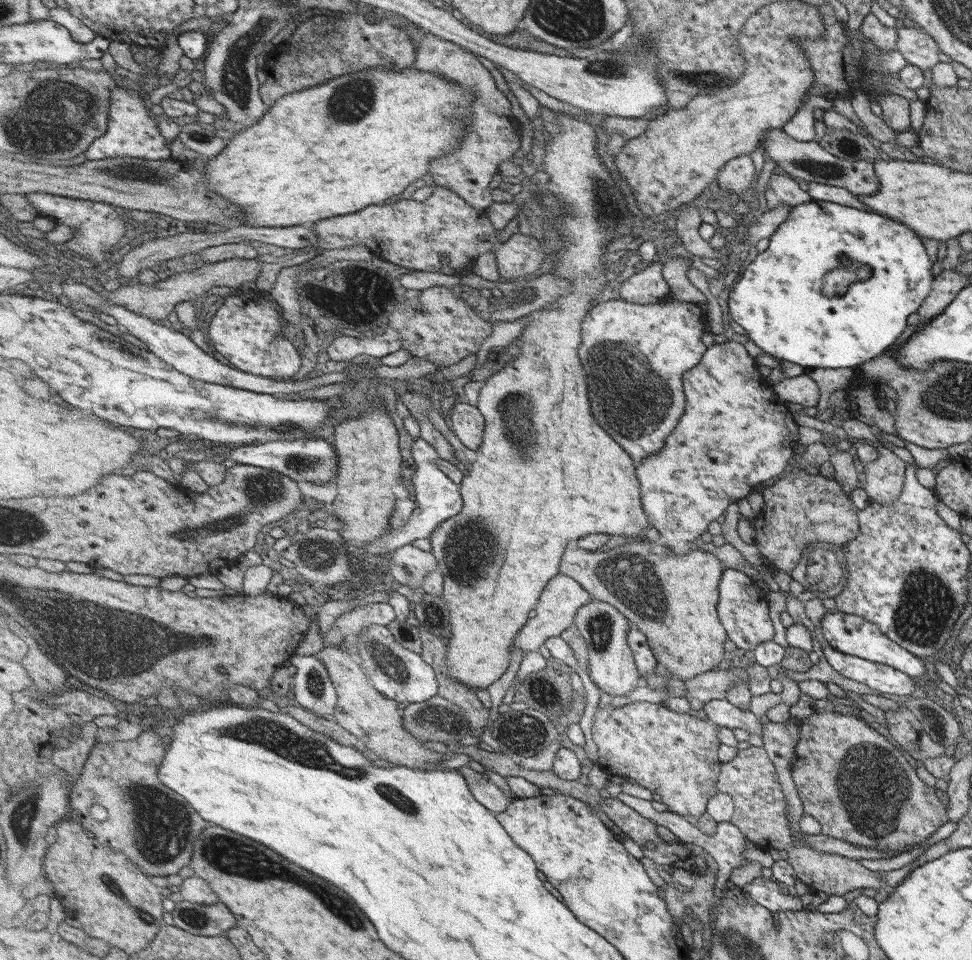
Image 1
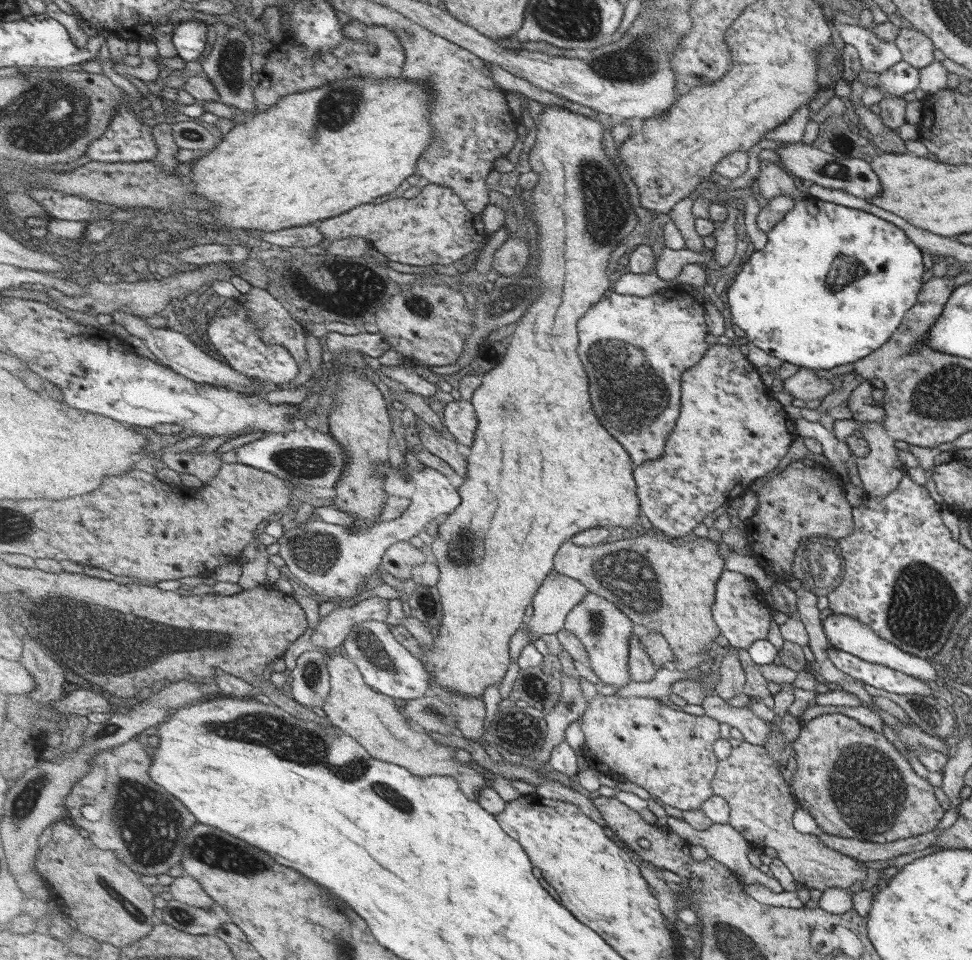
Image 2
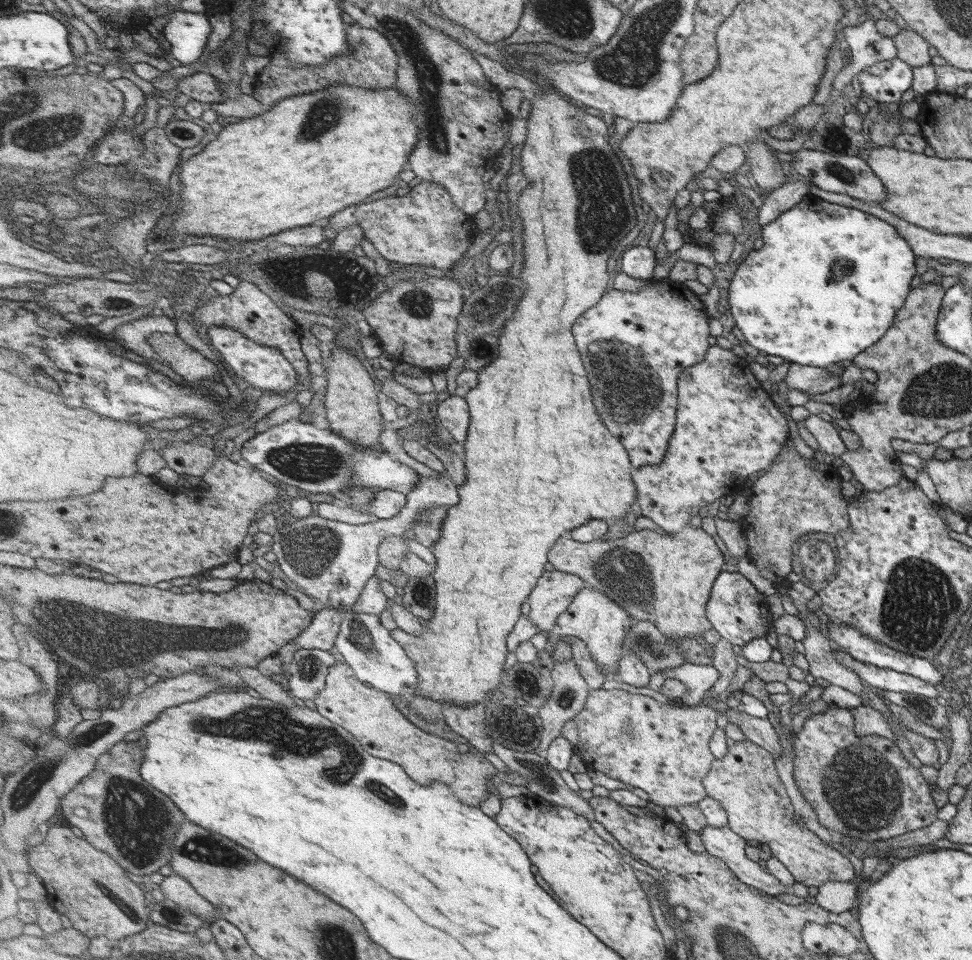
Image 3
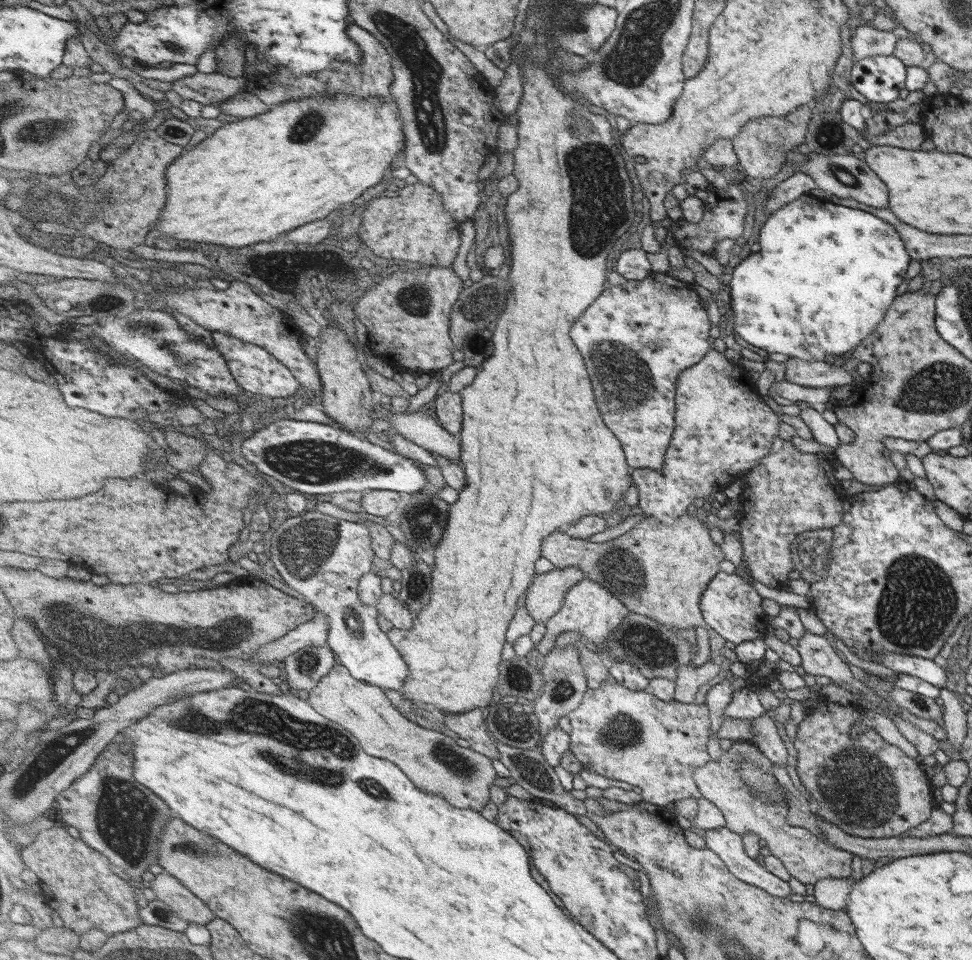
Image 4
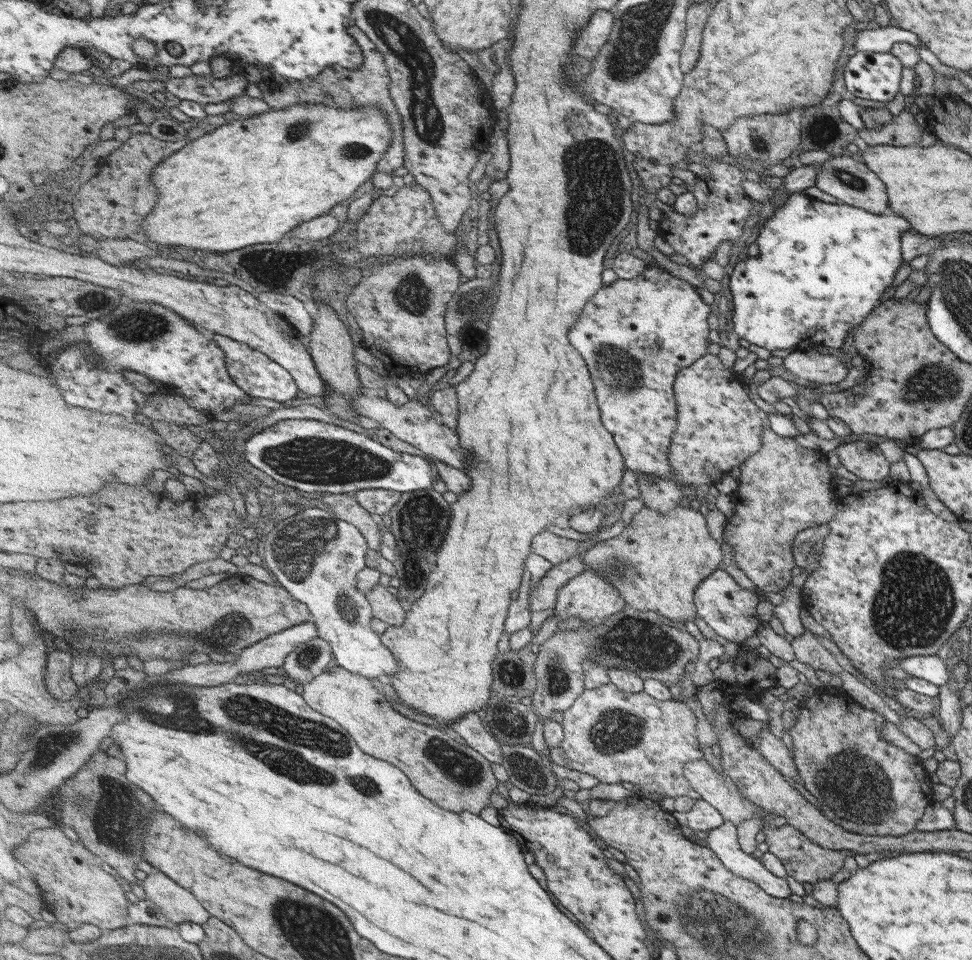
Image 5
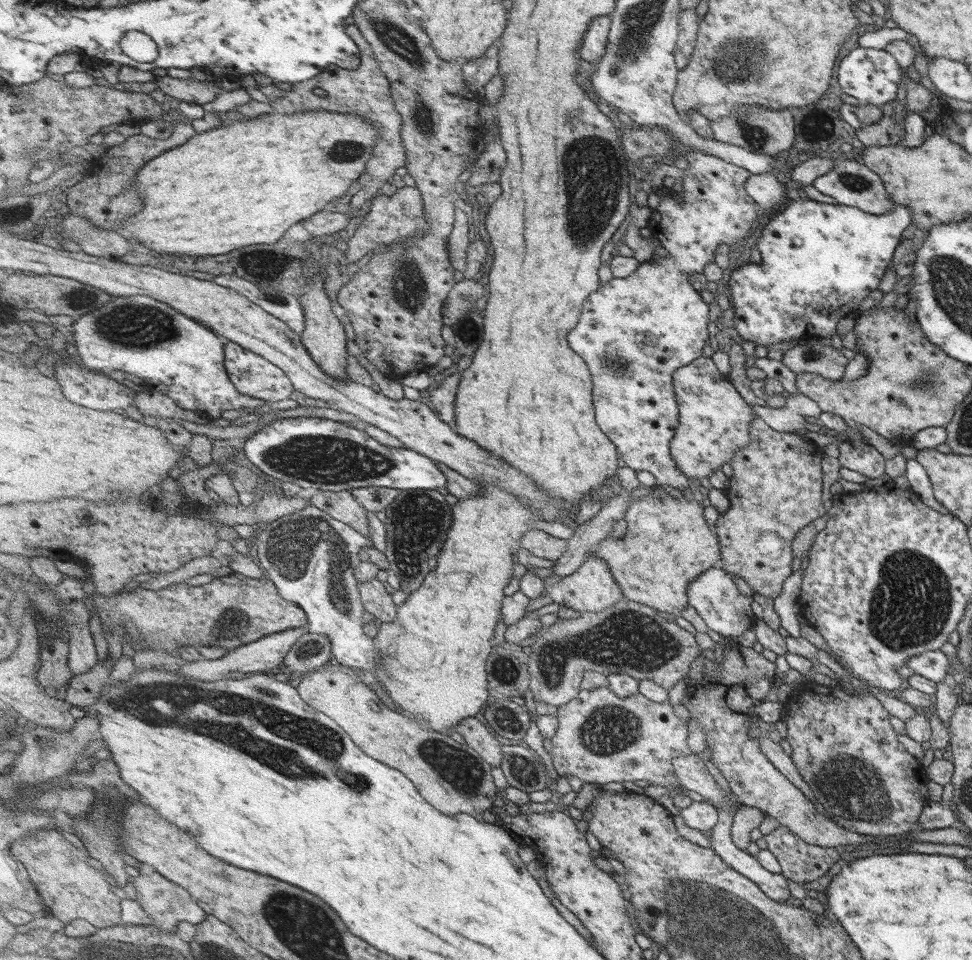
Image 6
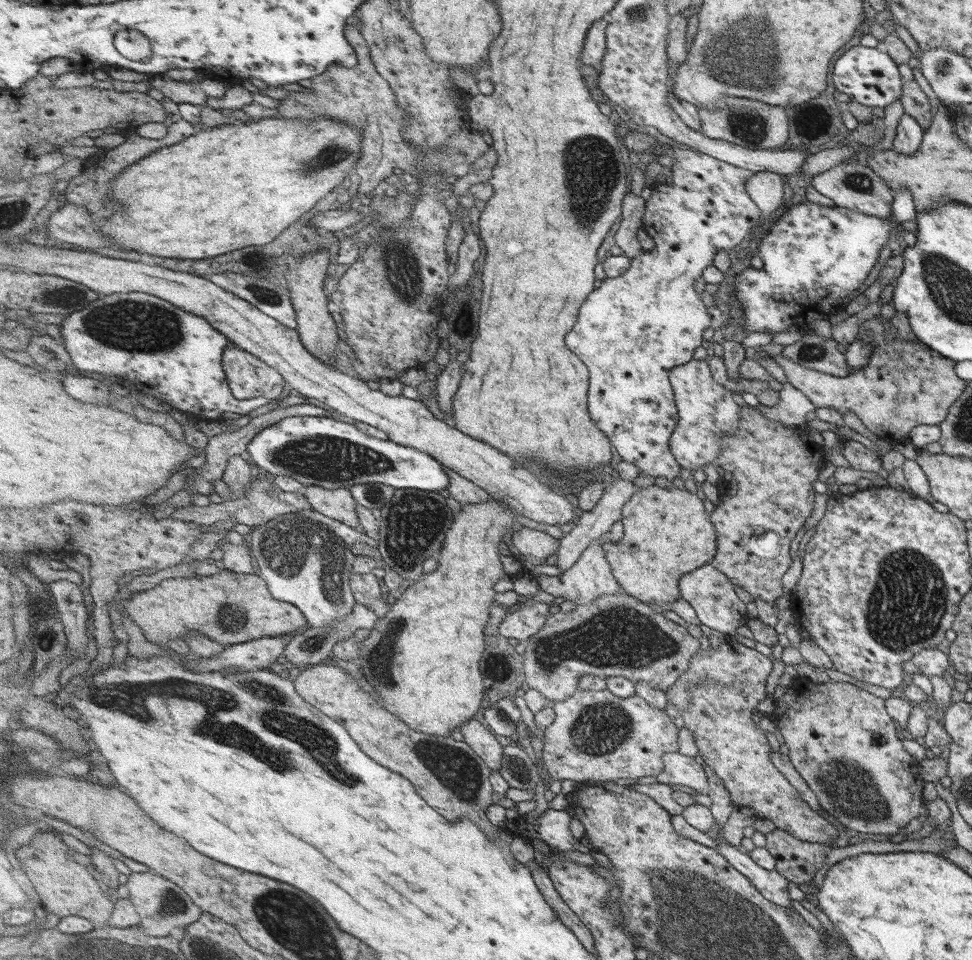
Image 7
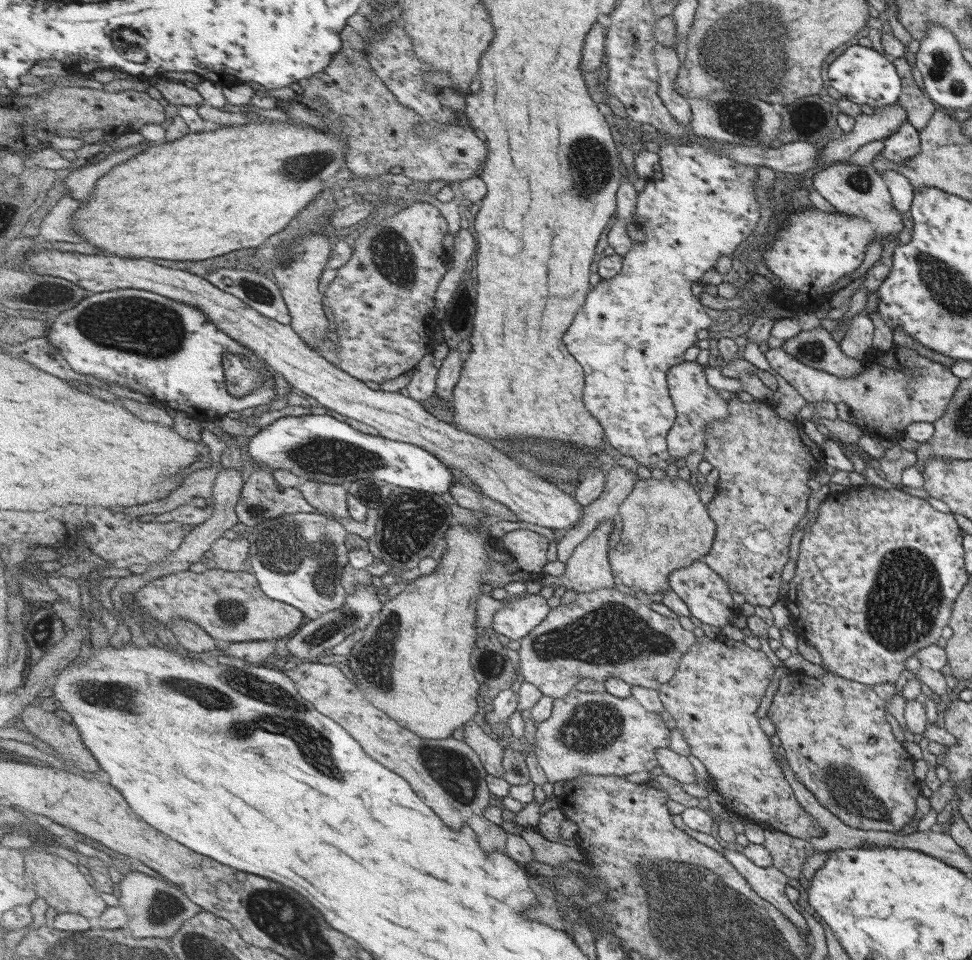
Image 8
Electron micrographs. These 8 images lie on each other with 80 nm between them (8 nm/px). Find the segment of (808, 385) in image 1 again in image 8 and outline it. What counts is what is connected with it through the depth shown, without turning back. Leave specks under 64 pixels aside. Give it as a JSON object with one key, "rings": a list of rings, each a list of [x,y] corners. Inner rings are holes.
{"rings":[[[821,326],[799,331],[795,337],[784,341],[781,348],[796,358],[797,362],[833,376],[845,378],[865,370],[866,361],[845,356],[839,349],[838,342]]]}

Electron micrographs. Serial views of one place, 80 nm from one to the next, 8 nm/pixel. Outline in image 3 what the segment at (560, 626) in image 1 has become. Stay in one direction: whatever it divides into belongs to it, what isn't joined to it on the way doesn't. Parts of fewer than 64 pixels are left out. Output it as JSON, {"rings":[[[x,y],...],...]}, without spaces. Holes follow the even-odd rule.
{"rings":[[[557,570],[545,572],[527,601],[531,621],[541,631],[551,632],[560,613],[567,612],[586,586],[586,580],[576,574]]]}

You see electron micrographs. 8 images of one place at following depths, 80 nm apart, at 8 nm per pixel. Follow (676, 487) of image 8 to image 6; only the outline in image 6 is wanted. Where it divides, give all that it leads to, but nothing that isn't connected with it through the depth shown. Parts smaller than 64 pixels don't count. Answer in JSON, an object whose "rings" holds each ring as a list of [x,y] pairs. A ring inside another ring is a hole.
{"rings":[[[657,488],[631,503],[626,512],[627,530],[621,539],[607,539],[597,546],[591,555],[596,555],[609,563],[615,580],[619,583],[624,596],[633,602],[661,610],[667,614],[678,616],[681,609],[687,607],[687,588],[696,576],[713,567],[713,562],[719,560],[719,544],[717,538],[709,532],[703,520],[703,508],[696,501],[689,501],[657,492]]]}

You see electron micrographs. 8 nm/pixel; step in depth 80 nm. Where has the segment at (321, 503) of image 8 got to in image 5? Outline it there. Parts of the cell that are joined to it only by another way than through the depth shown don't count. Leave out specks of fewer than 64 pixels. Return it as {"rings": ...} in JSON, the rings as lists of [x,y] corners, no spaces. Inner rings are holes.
{"rings":[[[323,493],[324,497],[320,497],[319,501],[324,508],[335,513],[340,519],[358,526],[366,539],[369,539],[369,546],[375,551],[382,548],[382,532],[380,525],[375,522],[372,514],[358,500],[356,496],[333,493]]]}

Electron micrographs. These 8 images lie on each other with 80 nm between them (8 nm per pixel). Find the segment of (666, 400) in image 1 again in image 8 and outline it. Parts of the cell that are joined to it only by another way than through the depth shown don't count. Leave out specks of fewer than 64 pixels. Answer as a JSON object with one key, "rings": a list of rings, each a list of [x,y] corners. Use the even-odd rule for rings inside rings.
{"rings":[[[665,142],[665,146],[661,146],[661,150],[657,151],[658,164],[661,169],[661,178],[654,179],[646,177],[645,187],[638,194],[636,222],[635,225],[639,228],[647,238],[643,243],[635,243],[632,241],[631,249],[624,255],[623,269],[617,277],[605,279],[601,281],[593,292],[588,294],[585,306],[581,307],[577,313],[576,320],[573,321],[573,326],[569,328],[569,334],[565,336],[565,344],[569,346],[569,352],[583,364],[585,372],[587,372],[587,386],[585,386],[585,404],[589,411],[597,417],[597,420],[604,426],[604,431],[610,444],[618,450],[621,455],[631,456],[636,462],[645,468],[659,468],[665,470],[667,462],[673,460],[673,457],[668,453],[667,434],[675,420],[675,412],[671,400],[669,400],[668,386],[665,384],[665,374],[667,368],[681,364],[683,360],[683,352],[687,348],[691,348],[695,344],[695,332],[701,328],[707,328],[711,324],[711,318],[703,310],[701,304],[689,304],[689,300],[693,300],[689,286],[695,281],[699,281],[703,272],[715,266],[715,260],[721,254],[729,255],[733,252],[733,248],[753,230],[753,226],[759,220],[759,206],[757,206],[758,196],[756,190],[753,189],[753,180],[757,180],[755,167],[741,165],[733,162],[731,159],[725,158],[723,155],[717,155],[717,151],[709,149],[709,147],[701,146],[701,143],[693,142]]]}

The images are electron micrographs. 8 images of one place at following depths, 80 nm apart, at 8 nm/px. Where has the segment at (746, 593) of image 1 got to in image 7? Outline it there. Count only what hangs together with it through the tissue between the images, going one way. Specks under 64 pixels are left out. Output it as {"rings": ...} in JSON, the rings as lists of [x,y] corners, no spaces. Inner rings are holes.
{"rings":[[[711,564],[700,566],[678,580],[680,598],[693,608],[699,622],[709,629],[724,634],[728,639],[731,633],[736,632],[737,626],[745,620],[745,604],[735,596],[731,583],[725,574]]]}

